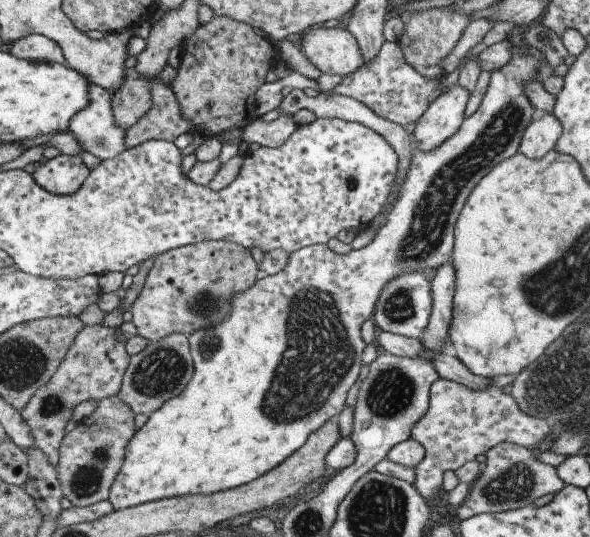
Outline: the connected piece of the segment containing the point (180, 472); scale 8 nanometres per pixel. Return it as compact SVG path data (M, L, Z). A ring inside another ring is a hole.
M507 40L500 41L490 45L478 56L481 64L481 72L489 73L489 83L486 92L481 98L480 106L469 116L463 119L460 128L452 135L429 151L414 149L411 152L409 165L406 169L406 176L399 187L399 193L393 202L392 208L385 216L385 222L374 235L373 239L363 248L352 249L345 255L334 253L325 244L308 245L304 248L295 250L287 256L287 263L276 274L267 275L262 279L255 280L248 290L234 294L231 299L231 306L227 308L227 316L218 323L194 331L187 335L191 359L193 362L193 373L186 386L180 391L180 394L173 396L170 400L162 403L153 413L150 413L146 422L129 438L124 449L123 461L110 485L107 501L115 509L125 509L160 499L171 499L172 497L186 495L209 495L233 489L234 487L246 484L262 473L273 469L278 463L281 463L287 456L290 456L299 446L304 444L311 432L314 432L324 422L336 419L340 412L346 391L358 376L358 370L362 361L360 354L364 348L364 343L360 339L360 326L366 319L370 319L373 314L374 303L377 301L380 291L388 281L391 281L398 275L404 273L413 273L416 271L436 270L440 265L449 262L451 250L453 247L453 228L459 212L463 207L468 194L474 188L474 185L490 172L493 166L502 162L505 158L511 157L519 150L519 140L526 125L531 121L533 106L529 103L525 95L524 86L531 81L536 81L536 72L538 66L546 62L542 52L530 45L514 47ZM272 390L278 390L276 396L272 396Z

